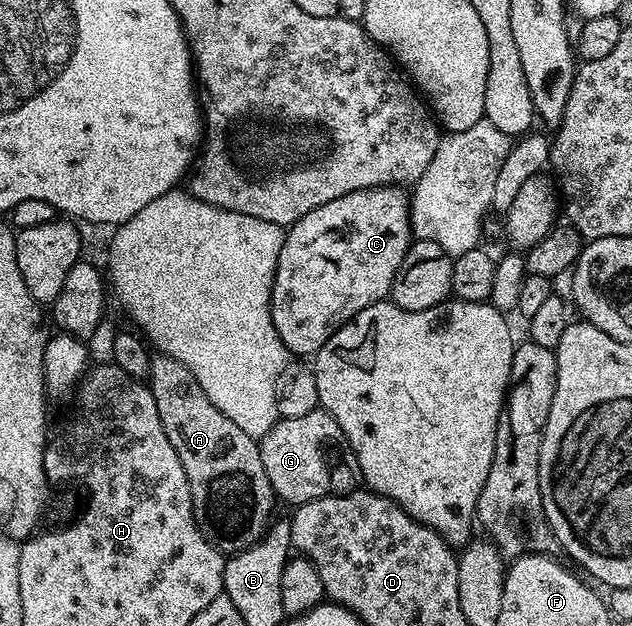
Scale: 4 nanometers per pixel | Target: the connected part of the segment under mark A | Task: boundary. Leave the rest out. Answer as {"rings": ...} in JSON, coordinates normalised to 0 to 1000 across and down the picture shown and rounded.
{"rings":[[[239,569],[236,617],[248,641],[255,685],[267,698],[267,711],[280,717],[293,762],[299,768],[299,794],[310,839],[331,867],[354,883],[384,880],[416,859],[432,834],[429,815],[438,808],[435,784],[419,762],[410,709],[386,692],[312,615],[312,602],[274,570]]]}

